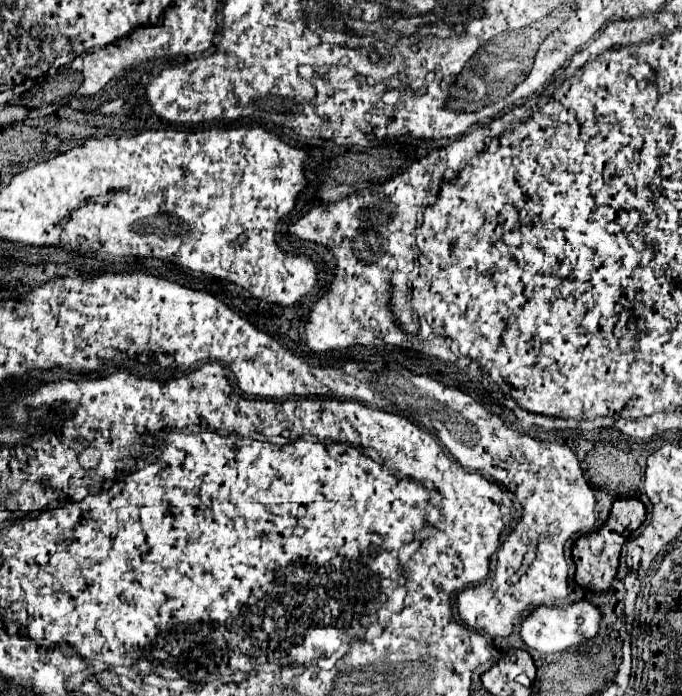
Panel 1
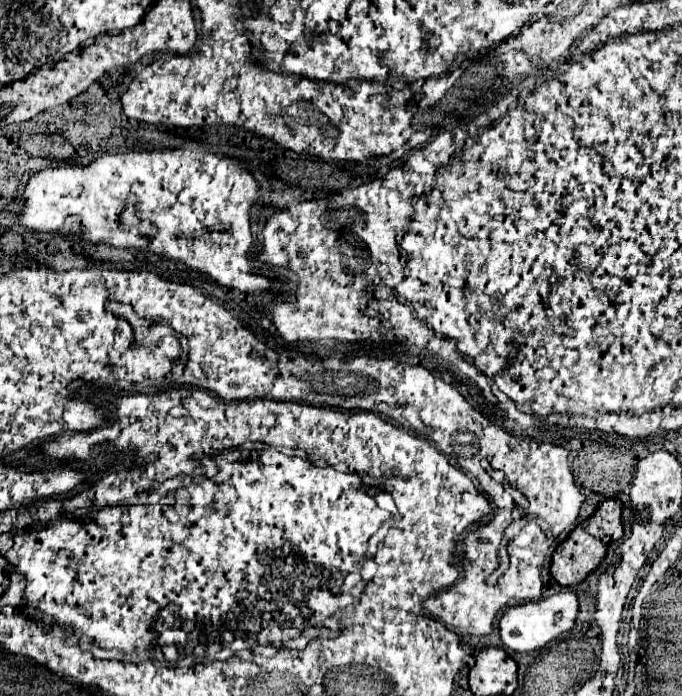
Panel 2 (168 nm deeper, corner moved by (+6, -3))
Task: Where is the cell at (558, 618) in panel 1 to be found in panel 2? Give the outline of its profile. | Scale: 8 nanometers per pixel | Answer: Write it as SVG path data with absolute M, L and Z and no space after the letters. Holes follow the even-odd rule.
M573 592L555 594L555 596L549 596L549 598L541 598L537 602L527 602L527 604L509 608L501 616L499 634L501 634L503 644L509 650L533 652L533 650L545 648L549 642L559 638L563 632L569 632L575 626L577 612L579 612L579 602L577 602L577 596Z

